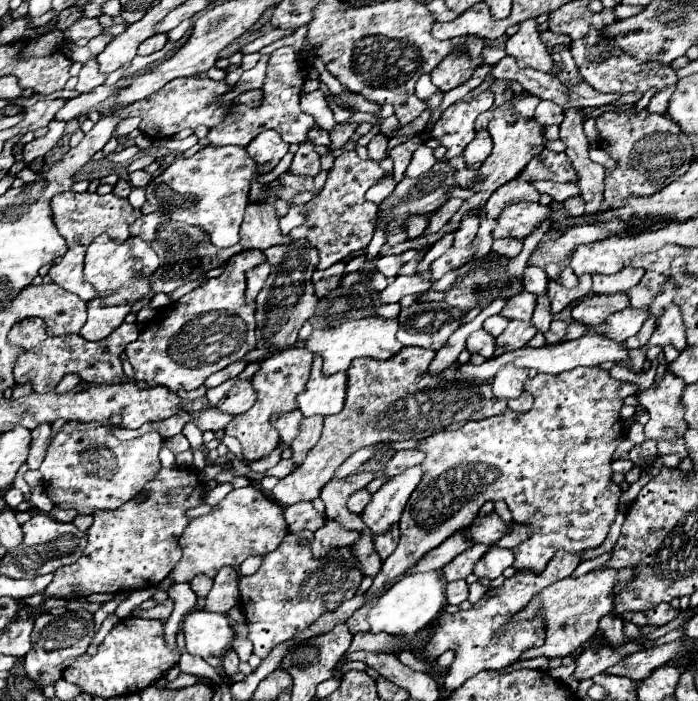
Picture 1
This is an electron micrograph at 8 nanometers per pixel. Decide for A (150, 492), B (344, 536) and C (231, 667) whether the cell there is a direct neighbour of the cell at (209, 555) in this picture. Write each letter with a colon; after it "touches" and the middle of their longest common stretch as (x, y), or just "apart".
A: touches (180, 547)
B: apart
C: apart

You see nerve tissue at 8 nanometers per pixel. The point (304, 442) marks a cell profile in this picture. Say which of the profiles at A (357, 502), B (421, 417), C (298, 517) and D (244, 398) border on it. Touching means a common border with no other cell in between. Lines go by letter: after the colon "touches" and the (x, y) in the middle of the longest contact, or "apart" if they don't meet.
A: apart
B: touches (314, 444)
C: apart
D: apart

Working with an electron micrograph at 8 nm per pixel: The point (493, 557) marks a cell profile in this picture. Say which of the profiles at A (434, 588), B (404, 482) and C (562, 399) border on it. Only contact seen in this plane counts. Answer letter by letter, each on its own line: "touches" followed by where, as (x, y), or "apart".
A: apart
B: apart
C: touches (513, 556)

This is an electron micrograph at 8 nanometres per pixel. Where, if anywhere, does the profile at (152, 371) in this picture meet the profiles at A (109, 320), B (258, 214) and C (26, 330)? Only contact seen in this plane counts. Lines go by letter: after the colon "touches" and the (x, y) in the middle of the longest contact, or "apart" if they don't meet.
A: apart
B: touches (254, 248)
C: touches (132, 340)

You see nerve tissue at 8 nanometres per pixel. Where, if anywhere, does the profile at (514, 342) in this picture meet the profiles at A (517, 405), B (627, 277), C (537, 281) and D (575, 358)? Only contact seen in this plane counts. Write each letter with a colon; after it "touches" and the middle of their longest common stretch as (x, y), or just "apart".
A: apart
B: apart
C: apart
D: touches (510, 350)

